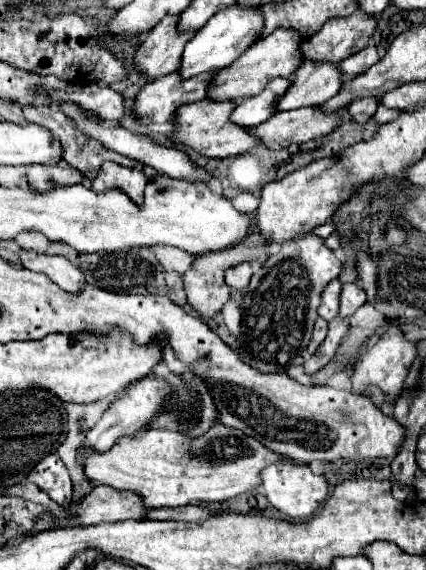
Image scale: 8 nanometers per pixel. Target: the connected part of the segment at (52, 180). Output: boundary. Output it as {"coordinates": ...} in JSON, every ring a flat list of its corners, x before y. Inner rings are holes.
{"coordinates":[[29,166,27,168,27,178,31,186,35,186,39,192,41,190,53,190,53,186,69,186,77,182,85,182,85,176,79,170,73,170,71,166]]}

